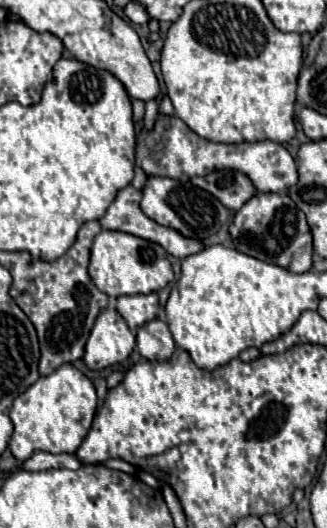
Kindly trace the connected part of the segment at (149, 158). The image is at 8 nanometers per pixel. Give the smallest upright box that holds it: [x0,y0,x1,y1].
[136,114,298,192]

